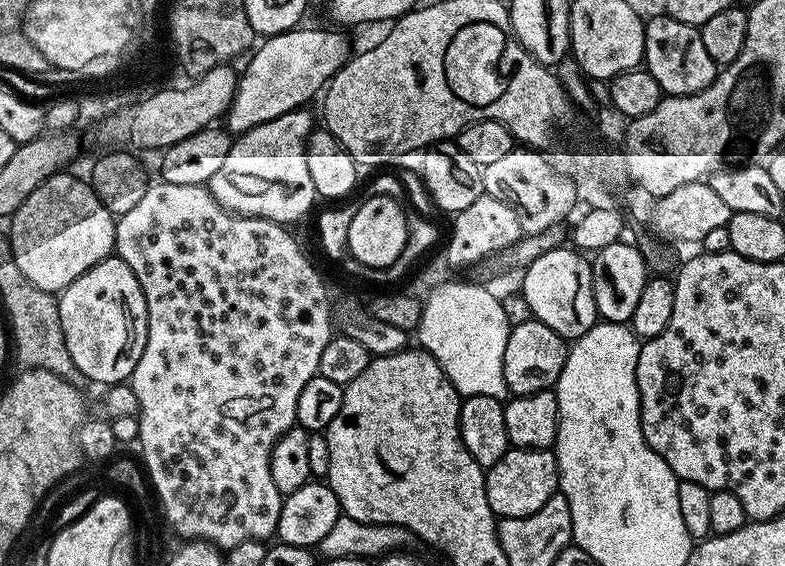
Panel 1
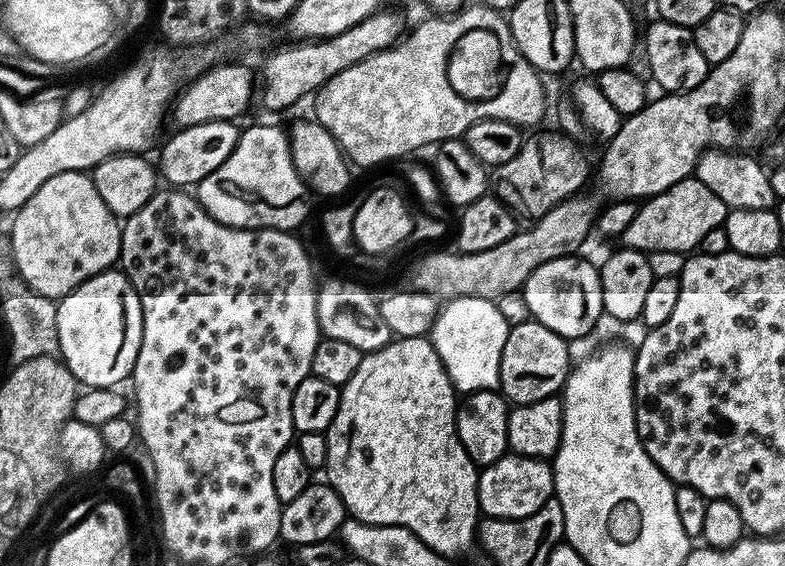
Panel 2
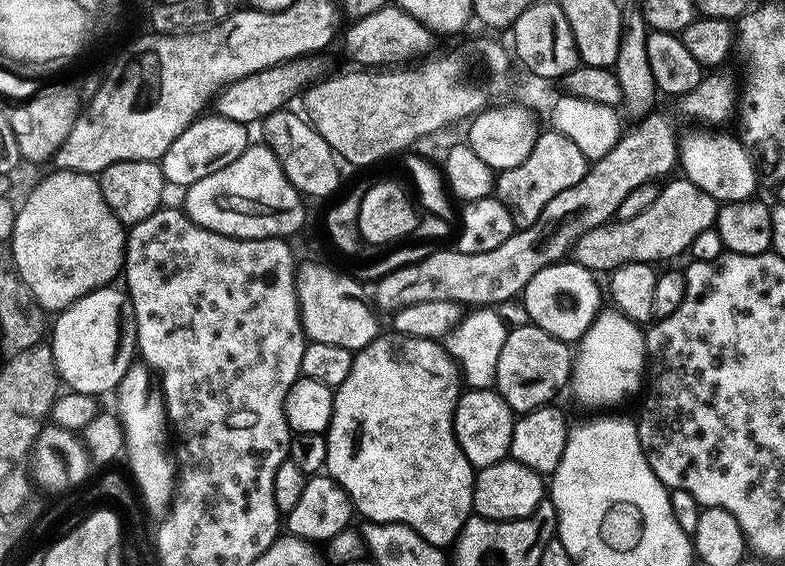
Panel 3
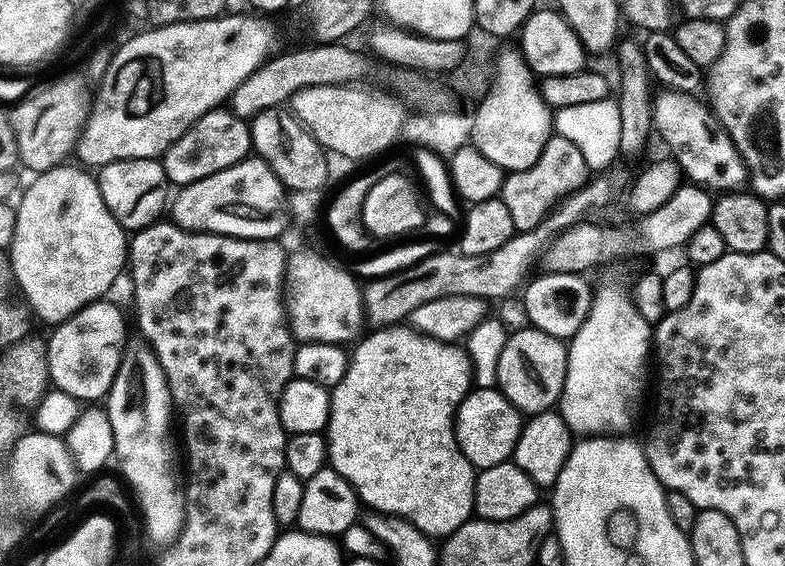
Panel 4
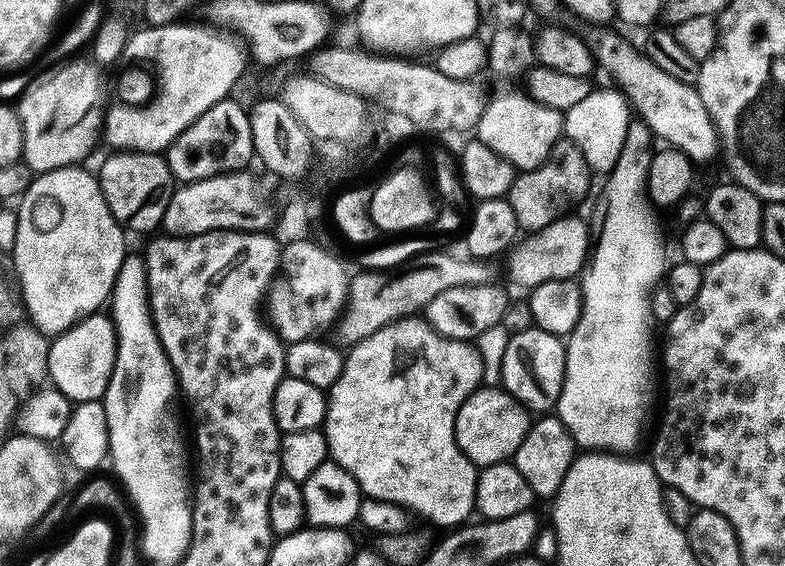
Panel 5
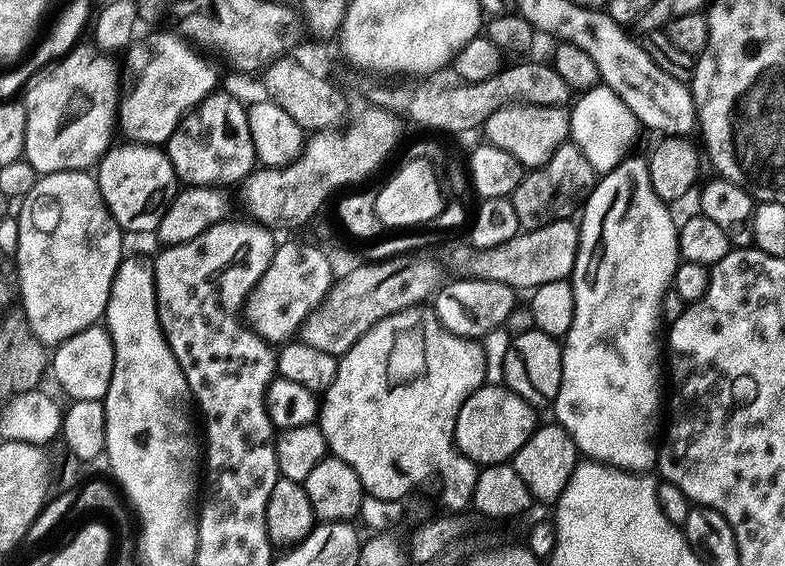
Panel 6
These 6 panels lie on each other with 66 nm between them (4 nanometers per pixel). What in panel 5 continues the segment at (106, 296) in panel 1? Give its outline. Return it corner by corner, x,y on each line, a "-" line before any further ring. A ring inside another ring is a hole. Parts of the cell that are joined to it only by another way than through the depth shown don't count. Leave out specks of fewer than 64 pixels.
108,314
85,316
65,332
59,333
48,345
48,375
51,383
73,402
100,400
108,388
115,361
116,326

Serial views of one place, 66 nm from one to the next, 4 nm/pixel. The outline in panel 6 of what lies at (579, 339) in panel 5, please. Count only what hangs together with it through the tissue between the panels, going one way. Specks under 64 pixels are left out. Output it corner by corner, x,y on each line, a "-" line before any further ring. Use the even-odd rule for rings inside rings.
629,154
625,156
622,163
620,163
618,166
614,166
614,170
610,170
609,172
603,173
603,175
601,175
599,179
597,179
595,190
593,190
593,192
589,194
587,200
584,201
582,205
582,211
579,213
578,216
578,227
580,230
580,246
576,251
576,264
572,268
572,274
570,277
570,283
572,285
572,289
574,290
574,304
576,306
576,309
574,310
574,318
572,319
572,325
570,326
570,330
568,331
567,337
562,344
562,351
564,353
564,357
562,358
562,370
564,371
564,373
562,374
562,382
560,383
560,389
558,390
558,394
556,395
554,401
554,409
556,408
556,416
558,419
560,419
560,421
558,421
559,427
563,429
563,431
568,433
571,443
575,445
575,447
579,449
579,451
583,453
583,455
584,452
586,455
588,455
585,457
591,458
593,461
596,462
611,464
613,467
627,468
629,470
640,472
643,470
648,470
648,467
650,467
651,464
653,467
653,465
655,465
658,460
658,448
654,441
657,439
658,436
658,428
656,432
656,415
658,415
659,412
661,415
662,412
662,400
660,404
660,364
662,368
662,344
661,341
660,344
658,341
656,341
656,331
659,330
660,324
662,325
660,306
664,303
664,294
665,292
669,291
670,285
672,283
672,275
675,274
677,263
680,260
680,241
678,239
678,230
674,226
674,222
672,221
672,219
670,218
670,214
668,213
668,204
665,203
665,201
660,200
658,198
658,194
654,194
654,186
650,182
650,170
648,169
647,159
645,159
643,155
641,157
636,155
637,154

